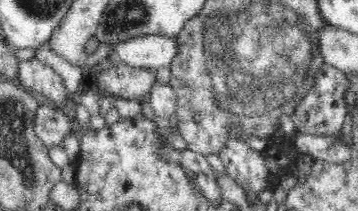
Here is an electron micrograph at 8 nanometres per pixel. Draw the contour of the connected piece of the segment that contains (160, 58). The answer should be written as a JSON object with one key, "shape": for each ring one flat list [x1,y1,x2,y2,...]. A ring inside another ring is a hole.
{"shape":[[147,34,144,36,135,36,128,40,119,42,113,45,113,54,116,58,109,60,120,60,128,66,142,67,156,72,162,66,169,66,172,60,175,59,177,53,177,40,175,36,168,38,167,36]]}

